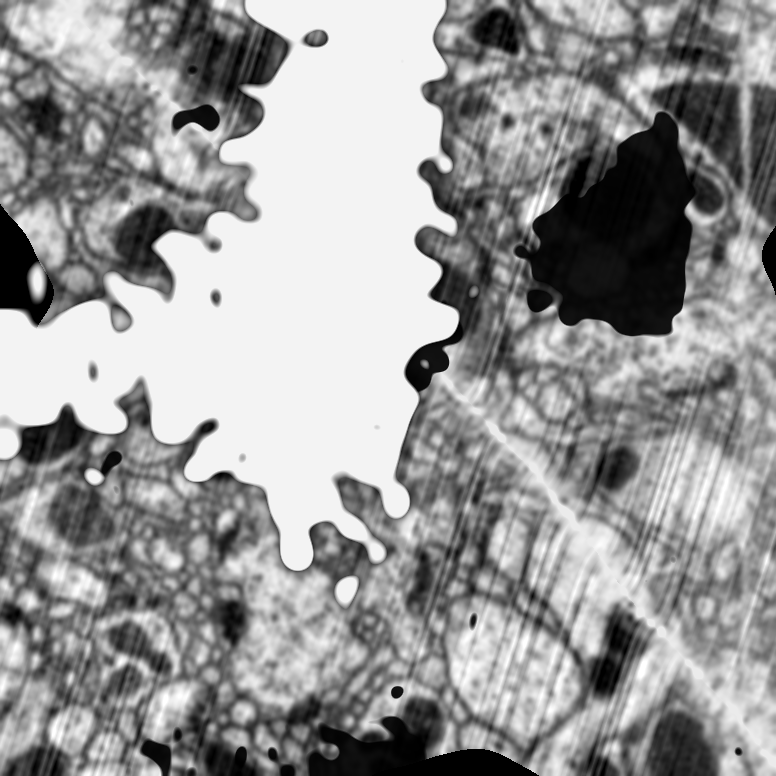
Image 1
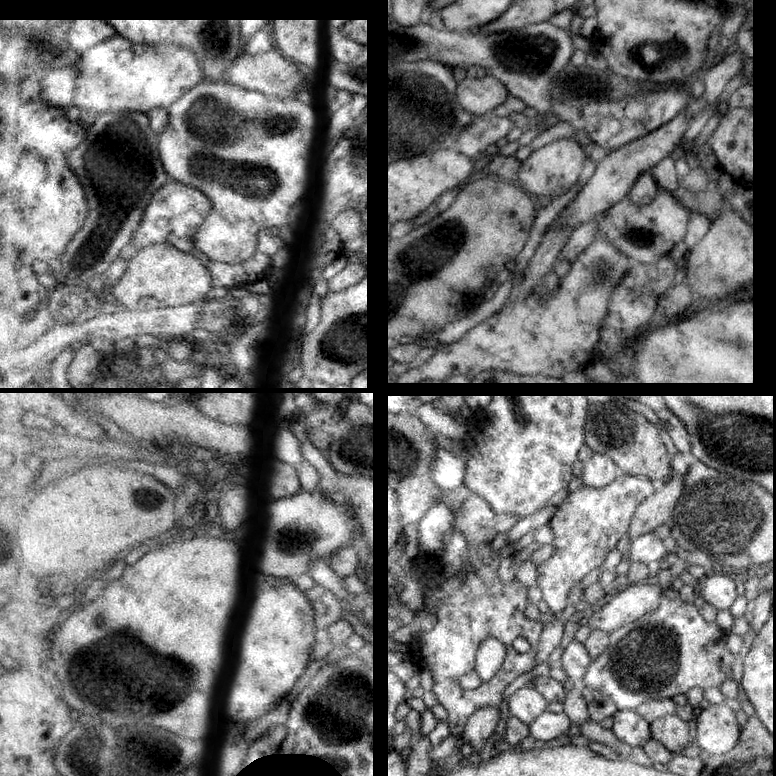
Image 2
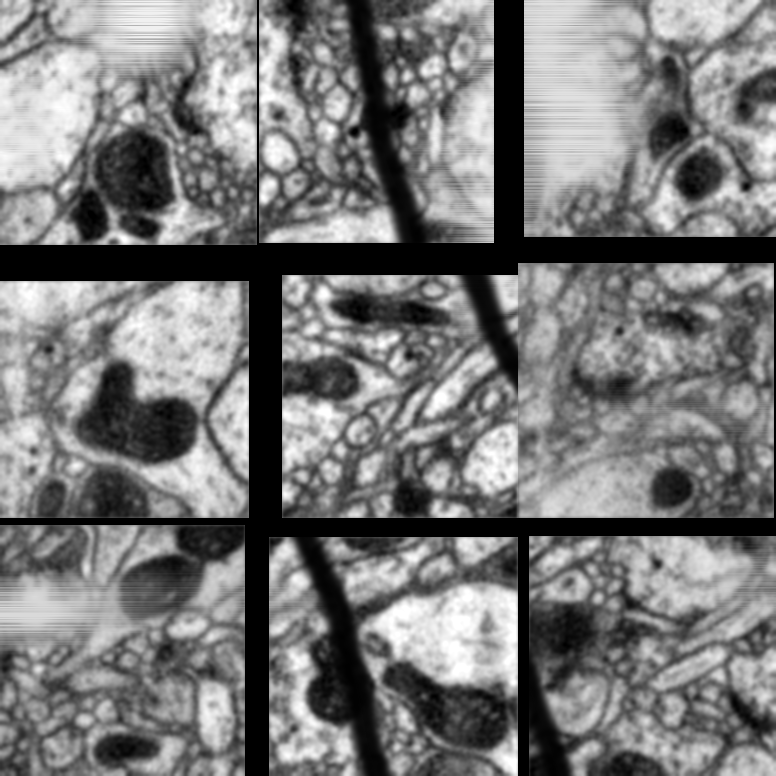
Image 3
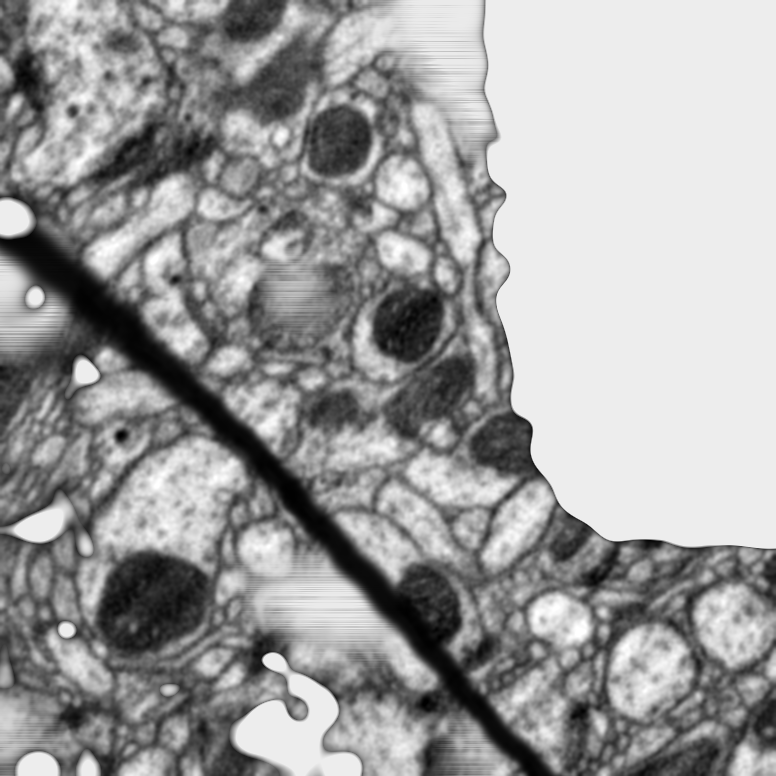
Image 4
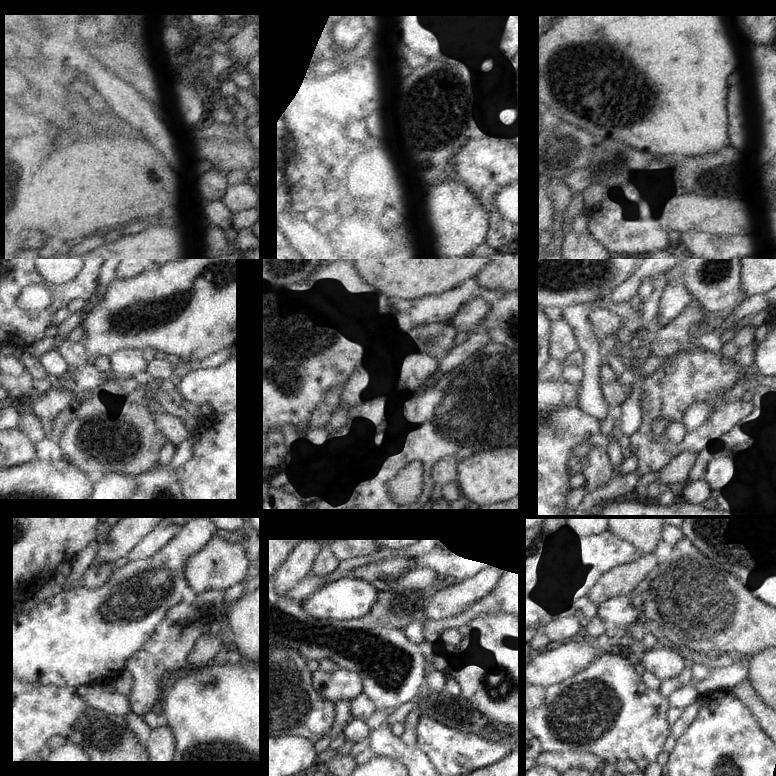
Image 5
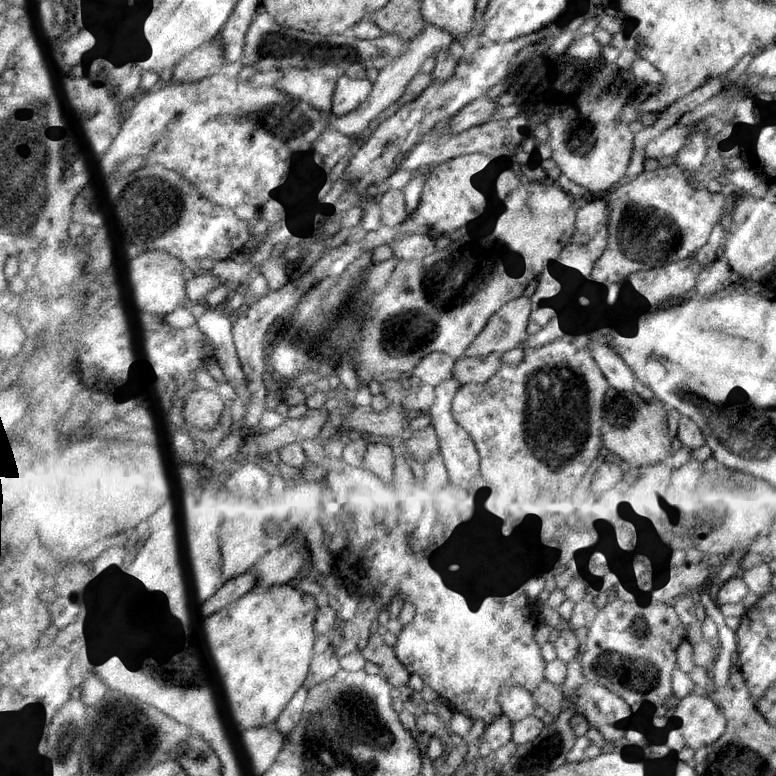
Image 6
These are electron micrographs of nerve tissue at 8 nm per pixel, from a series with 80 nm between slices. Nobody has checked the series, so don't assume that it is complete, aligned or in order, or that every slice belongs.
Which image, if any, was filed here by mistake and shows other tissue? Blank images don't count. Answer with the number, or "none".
4

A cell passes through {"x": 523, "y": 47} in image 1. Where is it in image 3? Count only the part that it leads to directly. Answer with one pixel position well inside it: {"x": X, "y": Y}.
{"x": 459, "y": 315}

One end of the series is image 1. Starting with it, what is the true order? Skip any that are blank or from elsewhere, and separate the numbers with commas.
1, 6, 3, 2, 5

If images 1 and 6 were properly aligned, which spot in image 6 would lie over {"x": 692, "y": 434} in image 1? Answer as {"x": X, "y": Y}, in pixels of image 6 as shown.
{"x": 107, "y": 438}

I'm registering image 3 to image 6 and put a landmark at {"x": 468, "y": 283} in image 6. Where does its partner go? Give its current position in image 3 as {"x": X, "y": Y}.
{"x": 222, "y": 537}

